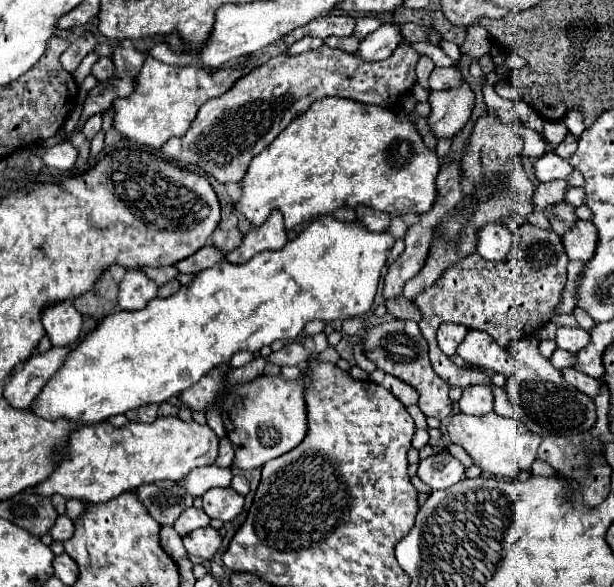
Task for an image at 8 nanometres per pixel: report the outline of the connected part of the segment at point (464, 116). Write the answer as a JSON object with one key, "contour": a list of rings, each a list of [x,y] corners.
{"contour":[[[463,80],[459,89],[449,89],[429,93],[429,131],[435,139],[455,137],[471,117],[475,95]]]}

